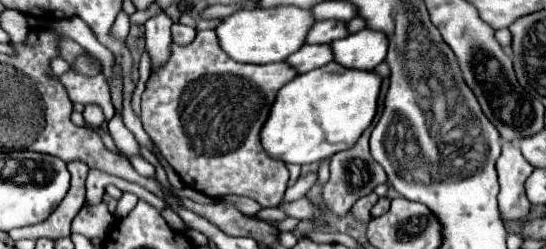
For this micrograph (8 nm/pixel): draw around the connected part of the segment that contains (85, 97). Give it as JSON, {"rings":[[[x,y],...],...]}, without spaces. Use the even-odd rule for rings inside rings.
{"rings":[[[65,72],[61,76],[55,76],[67,90],[71,102],[79,102],[83,106],[87,104],[99,104],[103,108],[103,114],[107,120],[113,118],[115,108],[111,104],[111,92],[109,92],[109,84],[105,82],[103,74],[97,74],[93,78],[75,74],[75,72]]]}

